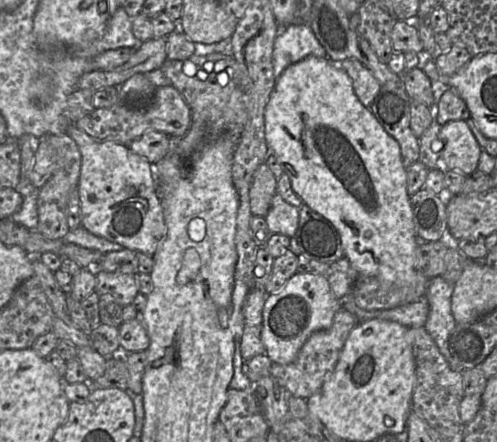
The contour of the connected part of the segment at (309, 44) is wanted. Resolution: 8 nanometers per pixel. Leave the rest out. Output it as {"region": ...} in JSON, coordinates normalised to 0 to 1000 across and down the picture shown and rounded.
{"region":[[[598,50],[565,63],[551,95],[549,154],[559,176],[586,145],[620,127],[654,131],[658,118],[618,50]]]}

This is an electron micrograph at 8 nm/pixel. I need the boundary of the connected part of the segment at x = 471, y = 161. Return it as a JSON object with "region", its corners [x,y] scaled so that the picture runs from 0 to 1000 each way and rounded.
{"region":[[[911,271],[887,285],[883,310],[891,321],[885,373],[946,396],[960,385],[968,330],[938,271]]]}

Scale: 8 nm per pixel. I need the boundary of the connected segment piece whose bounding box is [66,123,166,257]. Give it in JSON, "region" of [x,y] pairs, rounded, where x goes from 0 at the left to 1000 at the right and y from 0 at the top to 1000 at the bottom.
{"region":[[[151,278],[137,283],[133,301],[153,321],[163,348],[155,421],[163,509],[193,534],[306,581],[334,534],[308,373],[260,330],[189,312]]]}

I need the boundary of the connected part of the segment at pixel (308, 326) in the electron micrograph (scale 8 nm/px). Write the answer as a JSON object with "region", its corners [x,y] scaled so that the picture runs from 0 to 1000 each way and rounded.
{"region":[[[596,618],[555,663],[539,665],[529,697],[525,767],[535,803],[549,821],[577,826],[600,805],[624,760],[662,744],[688,683],[678,676],[658,624],[624,618]]]}

